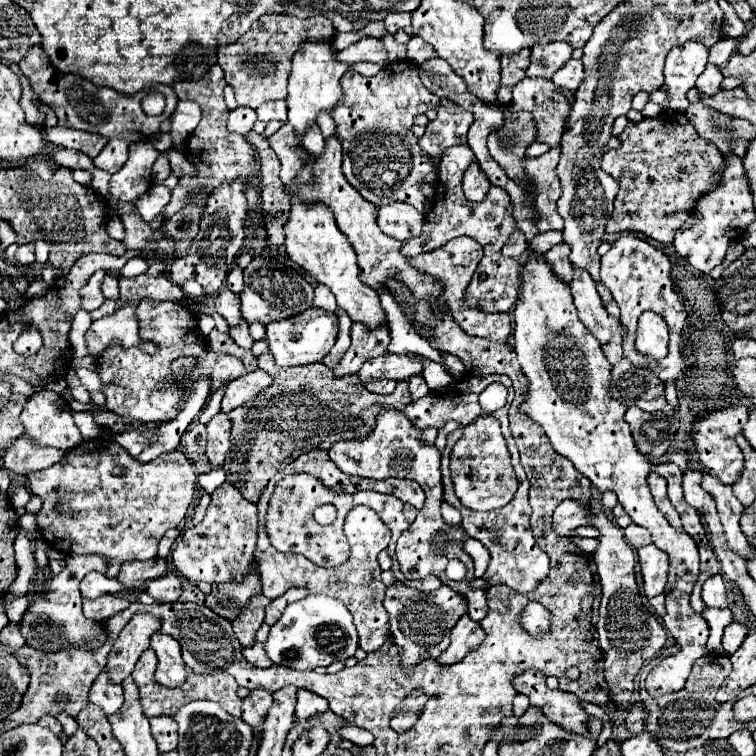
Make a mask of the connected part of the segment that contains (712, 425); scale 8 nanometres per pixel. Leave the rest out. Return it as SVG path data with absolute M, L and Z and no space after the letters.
M735 403L735 405L725 405L721 409L709 411L705 417L699 417L693 421L691 437L697 447L699 463L707 469L709 475L715 475L715 479L719 479L725 485L733 485L743 471L743 453L735 443L735 435L741 433L747 417L749 417L749 405Z

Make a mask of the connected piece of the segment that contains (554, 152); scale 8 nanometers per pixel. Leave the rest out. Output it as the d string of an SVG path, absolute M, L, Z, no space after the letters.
M551 147L541 157L523 159L523 173L525 173L523 181L535 193L535 205L541 215L537 221L537 227L541 233L563 227L563 219L559 217L557 207L555 207L555 201L561 195L559 177L555 173L559 157L561 157L561 147Z

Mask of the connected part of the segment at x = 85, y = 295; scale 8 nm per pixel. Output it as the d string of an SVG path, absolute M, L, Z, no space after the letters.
M95 271L95 275L91 275L89 283L83 287L83 291L81 291L83 309L93 311L93 309L97 309L97 307L105 301L105 297L103 297L103 293L101 293L103 277L105 277L105 273L103 273L103 271Z

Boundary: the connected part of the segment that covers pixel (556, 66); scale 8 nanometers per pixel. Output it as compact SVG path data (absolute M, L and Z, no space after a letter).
M555 41L547 45L531 47L531 65L527 67L527 77L545 77L551 79L571 59L571 45L565 41Z

